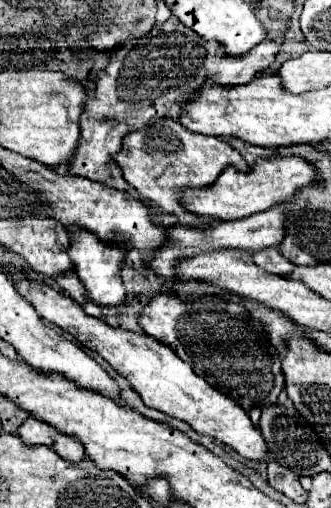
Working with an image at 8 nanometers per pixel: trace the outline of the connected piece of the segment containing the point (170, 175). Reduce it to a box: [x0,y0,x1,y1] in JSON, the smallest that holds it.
[114,120,250,228]

